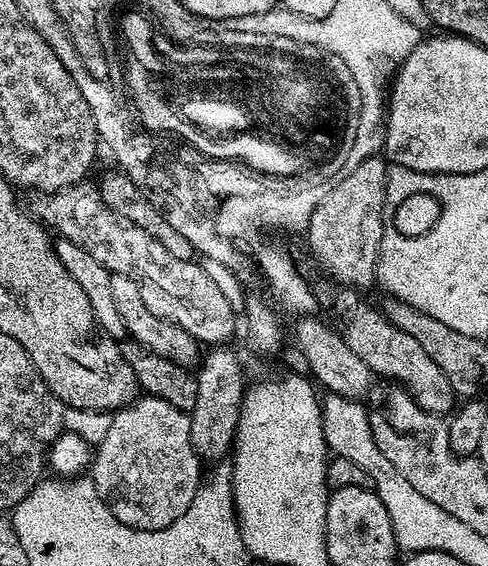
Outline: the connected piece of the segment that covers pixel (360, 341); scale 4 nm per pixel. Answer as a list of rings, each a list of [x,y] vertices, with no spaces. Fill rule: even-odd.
[[[341,287],[336,290],[338,293],[333,297],[333,317],[335,328],[341,334],[341,338],[347,343],[347,347],[351,347],[351,351],[355,351],[355,355],[359,355],[359,359],[363,359],[363,363],[367,363],[367,367],[378,378],[390,377],[393,381],[398,381],[400,388],[412,397],[413,402],[423,411],[445,415],[454,408],[455,394],[451,383],[447,379],[447,375],[443,375],[443,371],[438,367],[433,359],[427,355],[427,351],[423,351],[423,347],[411,335],[407,335],[407,331],[399,331],[399,327],[395,327],[389,320],[385,318],[385,314],[380,308],[368,305],[361,298],[362,294],[351,287]]]

